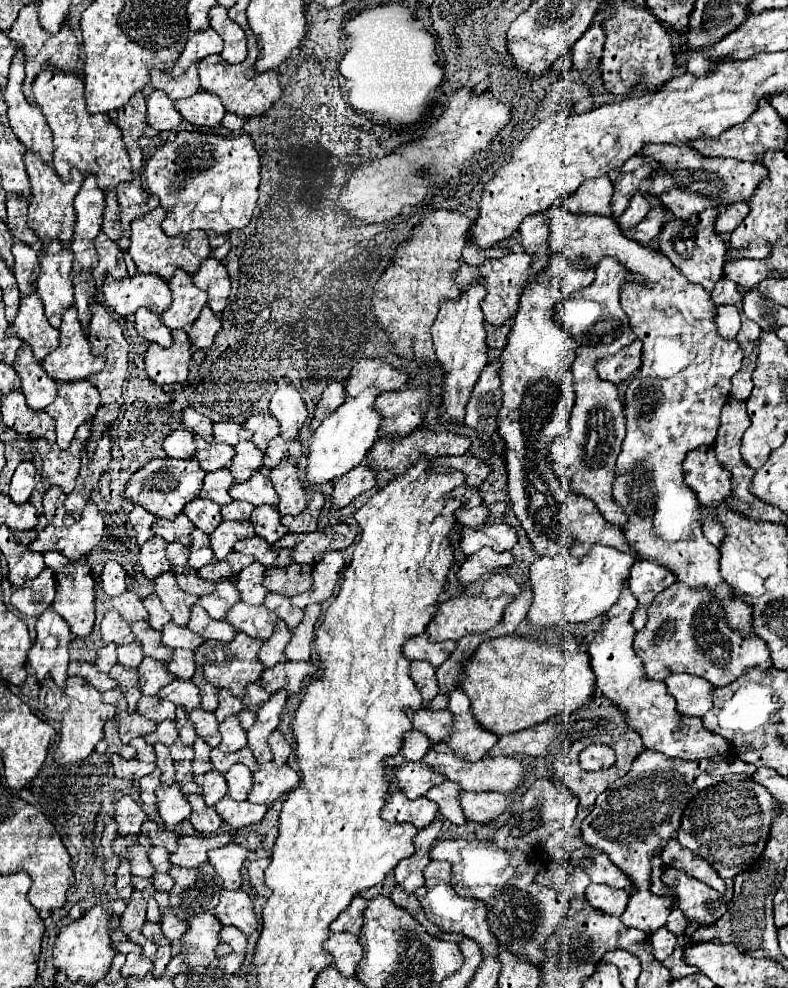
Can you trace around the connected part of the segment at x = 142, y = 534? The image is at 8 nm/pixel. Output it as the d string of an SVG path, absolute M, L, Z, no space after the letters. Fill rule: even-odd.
M136 505L136 507L130 511L129 519L135 531L138 545L142 546L153 537L154 534L151 527L154 521L156 521L156 517L154 517L150 511L146 511L144 507L138 507L138 505Z

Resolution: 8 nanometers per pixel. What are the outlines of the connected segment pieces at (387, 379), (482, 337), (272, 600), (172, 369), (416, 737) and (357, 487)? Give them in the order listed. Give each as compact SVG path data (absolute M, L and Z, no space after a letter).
M364 357L350 371L350 377L346 379L346 393L350 397L358 395L368 385L378 385L380 391L392 391L404 387L408 381L410 375L406 371L392 367L382 359L378 361L378 359Z
M474 281L466 291L460 293L458 299L442 299L438 317L432 325L432 339L436 357L446 369L446 381L444 381L444 403L442 403L442 421L464 421L464 407L468 401L468 393L474 389L482 369L488 363L486 357L486 333L484 333L484 313L482 313L482 301L484 301L486 285L482 281Z
M268 593L264 605L266 605L270 611L274 611L282 621L286 621L286 625L288 625L290 629L298 627L300 621L302 621L302 617L304 617L304 611L298 609L298 607L294 607L294 605L290 603L290 597L284 597L282 593Z
M184 329L172 331L172 337L172 347L166 349L160 345L150 345L144 357L146 373L158 385L186 381L188 377L188 363L192 359L190 339Z
M412 729L410 733L406 733L402 753L398 753L390 761L386 761L386 767L398 767L398 765L402 765L406 761L418 761L418 759L422 759L426 755L430 745L432 745L432 741L428 739L426 733L422 733L418 729Z
M362 463L356 469L350 469L350 473L342 475L334 485L332 509L346 507L354 497L372 489L374 485L376 485L376 473L368 465Z

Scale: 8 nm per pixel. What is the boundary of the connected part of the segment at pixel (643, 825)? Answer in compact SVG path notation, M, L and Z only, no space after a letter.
M644 751L634 759L630 771L624 777L610 783L610 787L598 795L594 809L582 821L582 839L594 849L606 853L610 861L614 861L614 865L618 865L618 869L634 885L628 907L620 915L620 921L624 925L640 929L644 933L654 933L666 925L666 919L672 911L672 897L654 895L650 891L652 859L660 855L666 841L676 835L682 823L682 813L698 791L722 781L752 777L754 771L754 765L744 763L738 757L720 763L706 759L680 761L658 751Z

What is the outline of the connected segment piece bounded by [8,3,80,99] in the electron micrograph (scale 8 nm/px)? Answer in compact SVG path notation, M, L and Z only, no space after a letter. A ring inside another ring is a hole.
M38 3L34 5L26 5L16 23L12 25L12 29L8 31L10 39L14 39L18 43L18 47L24 49L24 55L26 55L26 79L24 79L24 93L26 97L30 99L30 87L32 87L32 81L34 77L44 69L44 67L56 67L56 69L62 69L62 71L72 71L76 67L76 61L78 61L78 55L80 55L80 47L78 47L78 41L76 41L76 35L74 31L70 29L68 23L62 23L60 31L58 33L48 33L44 31L44 27L40 25L40 19L38 19Z

